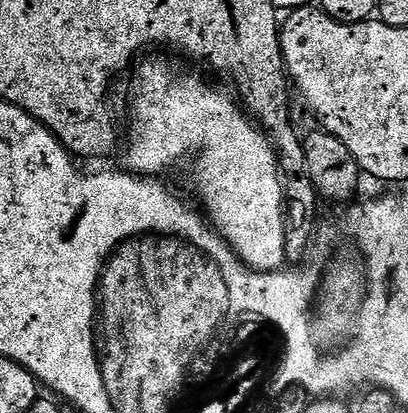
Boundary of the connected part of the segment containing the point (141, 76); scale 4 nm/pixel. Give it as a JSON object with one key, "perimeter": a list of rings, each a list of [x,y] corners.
{"perimeter":[[[144,62],[139,63],[140,71],[136,74],[136,99],[132,102],[132,126],[136,131],[132,135],[127,135],[126,146],[128,142],[128,155],[125,156],[124,162],[129,171],[137,176],[164,176],[171,166],[176,166],[183,160],[187,154],[198,154],[196,164],[194,166],[194,174],[192,180],[198,192],[199,198],[202,200],[207,219],[213,226],[213,229],[235,252],[237,257],[245,263],[247,268],[257,272],[273,272],[279,271],[286,262],[285,256],[285,226],[284,215],[284,192],[281,188],[279,178],[279,157],[275,151],[266,133],[261,130],[253,119],[241,108],[241,105],[226,96],[224,93],[214,90],[207,86],[204,82],[199,82],[196,78],[191,78],[184,70],[179,70],[172,62]]]}

